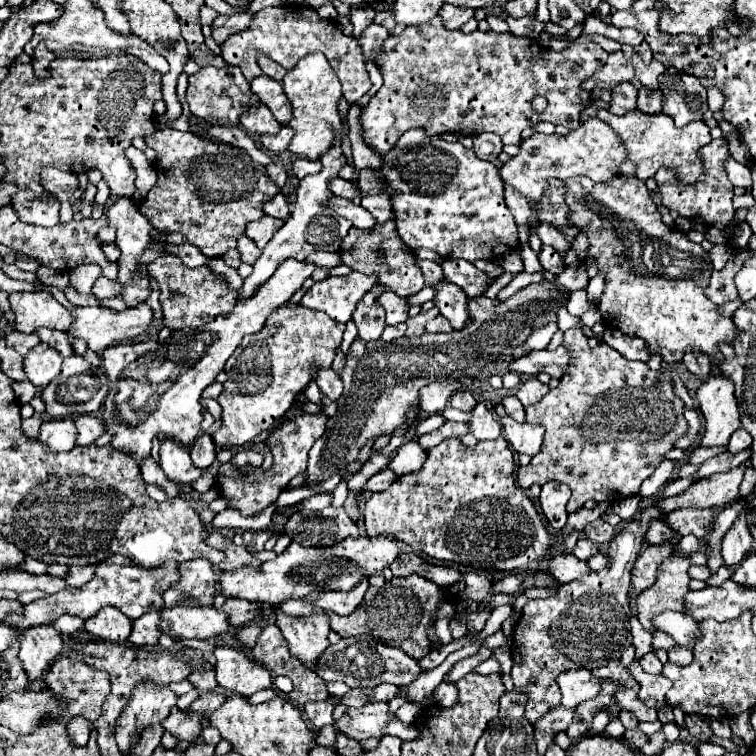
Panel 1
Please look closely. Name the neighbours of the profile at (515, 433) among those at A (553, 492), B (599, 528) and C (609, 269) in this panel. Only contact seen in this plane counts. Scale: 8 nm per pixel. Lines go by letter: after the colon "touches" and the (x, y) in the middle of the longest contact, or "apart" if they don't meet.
A: apart
B: apart
C: apart

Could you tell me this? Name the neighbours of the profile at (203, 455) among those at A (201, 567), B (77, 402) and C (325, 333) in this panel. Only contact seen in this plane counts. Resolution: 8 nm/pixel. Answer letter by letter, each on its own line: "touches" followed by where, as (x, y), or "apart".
A: apart
B: apart
C: touches (213, 443)

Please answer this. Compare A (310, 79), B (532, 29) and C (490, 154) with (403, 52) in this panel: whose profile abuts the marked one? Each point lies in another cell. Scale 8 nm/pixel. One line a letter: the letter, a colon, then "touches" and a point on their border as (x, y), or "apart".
A: apart
B: touches (522, 36)
C: touches (491, 132)

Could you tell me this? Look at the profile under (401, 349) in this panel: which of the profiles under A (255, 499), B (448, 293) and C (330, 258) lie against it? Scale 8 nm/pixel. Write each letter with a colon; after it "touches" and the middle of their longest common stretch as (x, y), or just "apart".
A: touches (314, 443)
B: touches (469, 315)
C: apart

